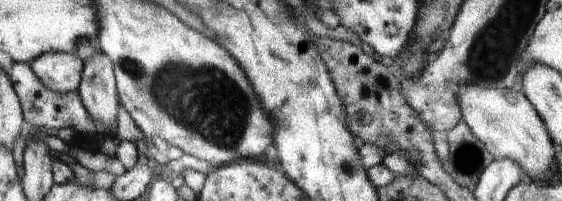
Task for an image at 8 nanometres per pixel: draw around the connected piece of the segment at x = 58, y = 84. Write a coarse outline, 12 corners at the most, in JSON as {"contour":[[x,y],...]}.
{"contour":[[48,53],[32,67],[60,95],[80,90],[85,63],[76,53]]}

